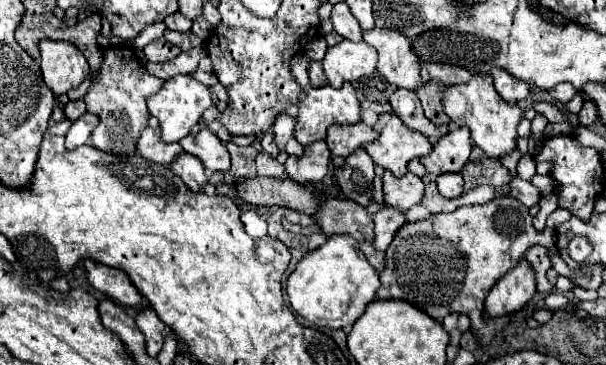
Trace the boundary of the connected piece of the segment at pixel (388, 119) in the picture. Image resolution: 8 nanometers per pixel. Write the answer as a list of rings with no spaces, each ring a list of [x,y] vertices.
[[[395,113],[379,115],[373,129],[379,137],[373,143],[367,143],[365,151],[371,155],[375,165],[381,165],[395,177],[403,177],[407,173],[407,163],[411,157],[427,155],[433,149],[425,135],[405,127]]]

